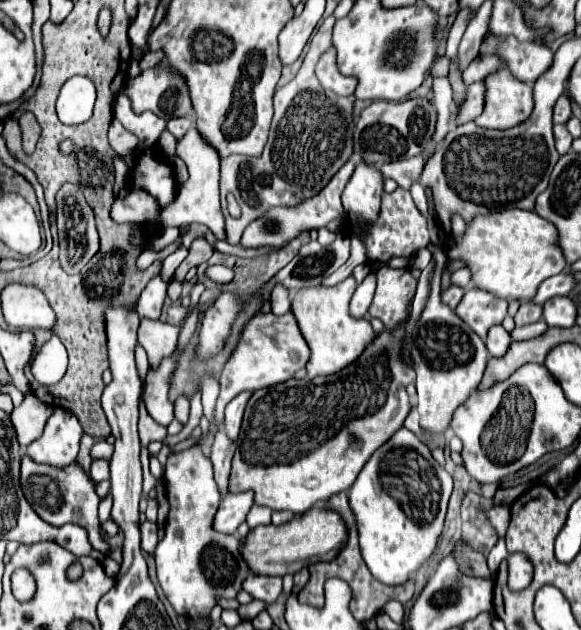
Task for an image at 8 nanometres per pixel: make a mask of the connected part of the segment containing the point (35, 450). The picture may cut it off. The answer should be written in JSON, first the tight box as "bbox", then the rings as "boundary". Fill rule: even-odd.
{"bbox":[26,407,84,467],"boundary":[[[56,407],[44,427],[42,437],[38,437],[28,445],[26,455],[38,463],[66,467],[78,455],[82,433],[84,431],[78,419],[74,417],[74,413],[70,413],[68,409]]]}

